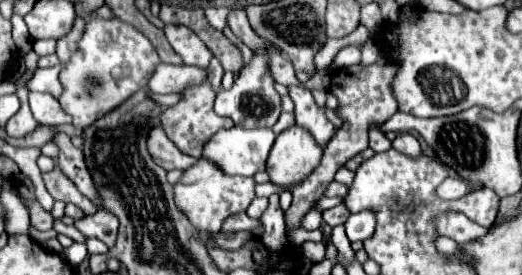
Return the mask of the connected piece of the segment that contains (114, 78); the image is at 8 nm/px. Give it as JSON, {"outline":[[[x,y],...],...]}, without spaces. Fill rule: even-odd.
{"outline":[[[95,17],[87,23],[77,53],[61,71],[65,91],[59,97],[59,103],[65,113],[73,117],[75,127],[87,127],[145,87],[159,63],[159,55],[155,53],[151,41],[133,25],[127,25],[117,17],[109,21]]]}

